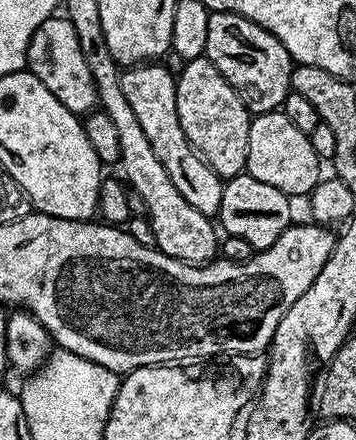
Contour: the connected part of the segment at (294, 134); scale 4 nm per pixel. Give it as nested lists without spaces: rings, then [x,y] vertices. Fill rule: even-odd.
[[[282,110],[266,111],[263,115],[254,115],[248,129],[248,157],[245,174],[272,185],[291,197],[309,196],[323,174],[323,164],[318,158],[316,149],[312,149],[309,135],[300,133]]]

